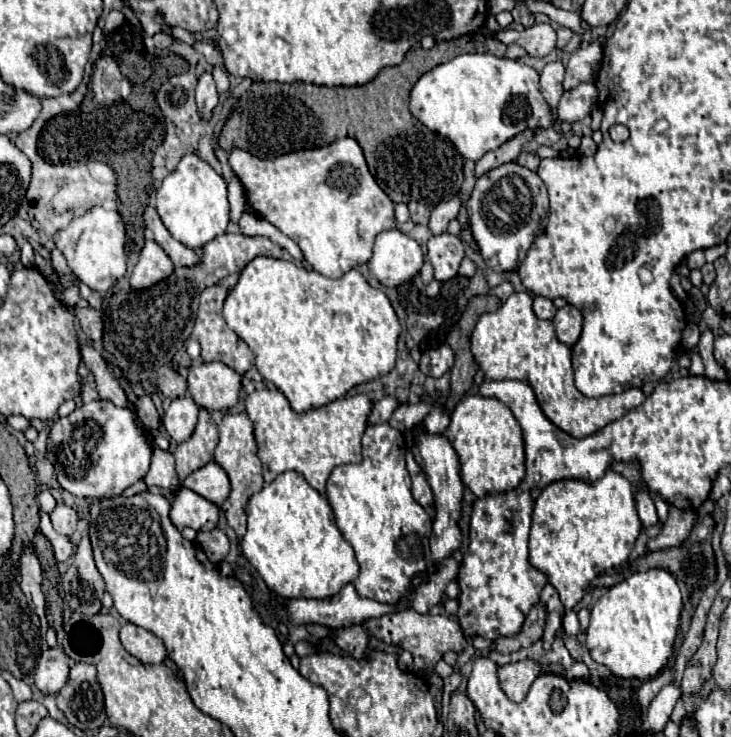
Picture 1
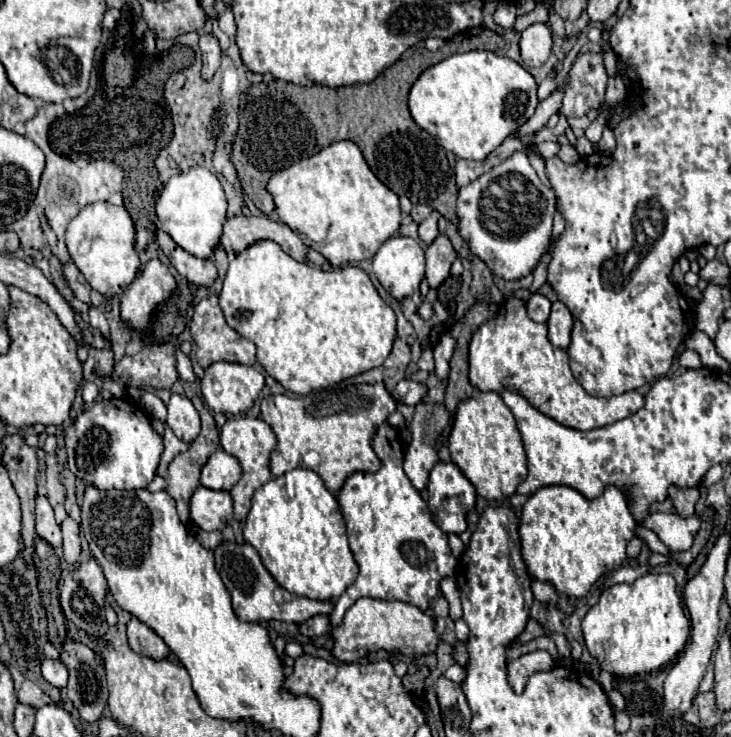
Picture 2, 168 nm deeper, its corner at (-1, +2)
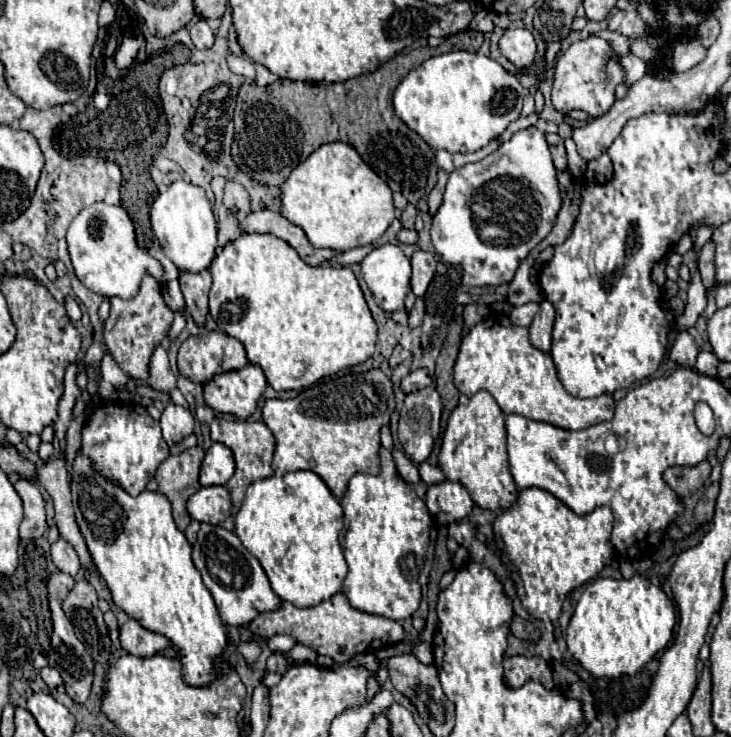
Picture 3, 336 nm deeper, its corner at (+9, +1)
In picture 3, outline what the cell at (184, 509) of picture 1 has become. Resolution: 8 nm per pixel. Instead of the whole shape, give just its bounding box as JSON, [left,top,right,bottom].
[188,485,232,525]

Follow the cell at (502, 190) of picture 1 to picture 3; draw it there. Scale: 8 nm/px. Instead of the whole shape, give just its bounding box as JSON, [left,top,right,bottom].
[430,127,564,287]

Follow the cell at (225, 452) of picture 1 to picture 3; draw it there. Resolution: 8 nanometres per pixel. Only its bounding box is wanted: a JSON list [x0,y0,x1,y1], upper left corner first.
[210,417,276,509]

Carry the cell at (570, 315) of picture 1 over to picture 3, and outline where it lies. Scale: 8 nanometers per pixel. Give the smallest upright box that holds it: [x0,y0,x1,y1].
[528,301,556,353]

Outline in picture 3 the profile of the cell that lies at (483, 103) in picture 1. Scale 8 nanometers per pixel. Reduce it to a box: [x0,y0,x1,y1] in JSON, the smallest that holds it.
[394,51,524,153]

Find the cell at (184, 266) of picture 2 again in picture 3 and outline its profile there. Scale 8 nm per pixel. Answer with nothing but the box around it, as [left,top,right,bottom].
[180,271,212,327]

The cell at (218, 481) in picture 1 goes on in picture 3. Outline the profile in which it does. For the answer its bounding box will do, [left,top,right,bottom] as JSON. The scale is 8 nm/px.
[200,443,234,485]

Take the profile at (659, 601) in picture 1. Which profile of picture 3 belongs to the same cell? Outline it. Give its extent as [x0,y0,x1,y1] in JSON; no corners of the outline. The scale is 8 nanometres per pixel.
[566,579,674,677]

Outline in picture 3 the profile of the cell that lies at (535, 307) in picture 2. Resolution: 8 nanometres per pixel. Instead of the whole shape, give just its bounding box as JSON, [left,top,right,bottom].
[510,303,538,327]

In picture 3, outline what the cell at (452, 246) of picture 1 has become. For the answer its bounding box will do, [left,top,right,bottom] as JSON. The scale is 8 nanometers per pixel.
[410,249,436,297]

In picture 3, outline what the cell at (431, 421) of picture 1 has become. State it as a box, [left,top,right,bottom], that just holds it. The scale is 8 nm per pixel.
[418,461,446,485]

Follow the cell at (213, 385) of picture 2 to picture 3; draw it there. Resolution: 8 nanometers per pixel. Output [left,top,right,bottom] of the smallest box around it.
[204,365,266,419]

